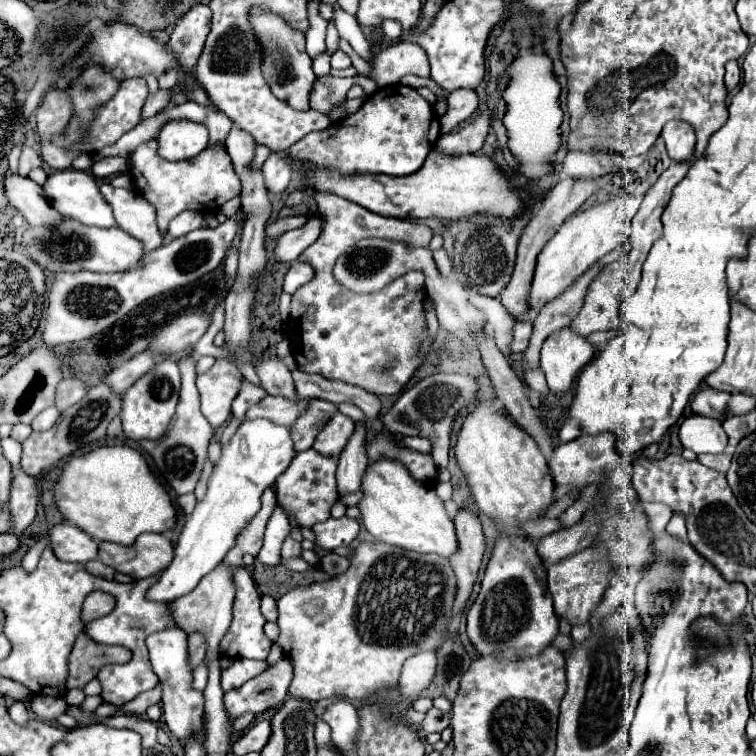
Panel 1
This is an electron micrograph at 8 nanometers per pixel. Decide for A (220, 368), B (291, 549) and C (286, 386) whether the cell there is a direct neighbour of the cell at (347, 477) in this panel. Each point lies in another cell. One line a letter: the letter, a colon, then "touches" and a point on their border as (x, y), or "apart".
A: apart
B: apart
C: apart

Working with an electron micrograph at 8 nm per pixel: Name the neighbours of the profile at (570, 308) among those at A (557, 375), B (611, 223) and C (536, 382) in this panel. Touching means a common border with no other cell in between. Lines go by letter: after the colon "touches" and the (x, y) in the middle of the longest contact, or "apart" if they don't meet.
A: touches (545, 339)
B: touches (569, 287)
C: touches (528, 367)

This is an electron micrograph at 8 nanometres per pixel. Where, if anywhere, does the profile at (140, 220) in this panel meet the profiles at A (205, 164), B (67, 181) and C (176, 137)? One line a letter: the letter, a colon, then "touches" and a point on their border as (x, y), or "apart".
A: touches (155, 210)
B: touches (108, 203)
C: apart

